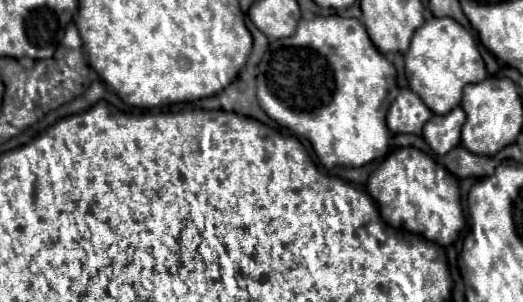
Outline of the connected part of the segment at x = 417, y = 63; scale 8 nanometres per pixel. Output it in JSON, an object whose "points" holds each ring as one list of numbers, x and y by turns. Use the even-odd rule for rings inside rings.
{"points":[[433,17,425,21,415,31,411,47,404,54,404,58,409,87,437,115,445,115,461,103,465,85,481,83,481,79,487,77,487,69,479,55,473,35,449,17]]}

